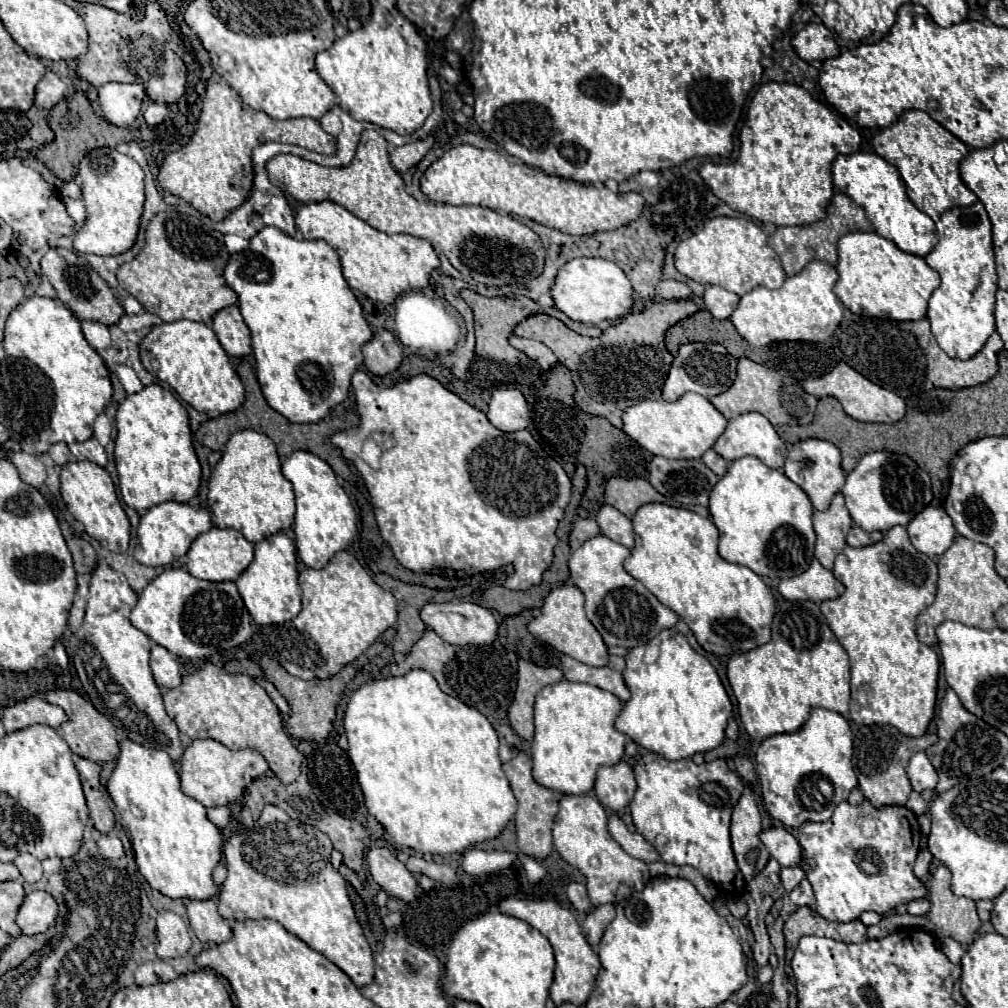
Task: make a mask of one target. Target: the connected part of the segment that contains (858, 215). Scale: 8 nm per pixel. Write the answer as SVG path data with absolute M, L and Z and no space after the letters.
M837 191L833 195L833 201L831 201L829 209L827 209L825 219L821 219L821 221L817 221L813 225L777 227L777 231L769 237L769 243L775 249L775 253L779 255L787 277L793 277L811 261L825 261L825 263L835 265L837 263L837 241L843 235L853 233L853 231L873 231L873 225L867 219L863 207L859 207L851 197Z

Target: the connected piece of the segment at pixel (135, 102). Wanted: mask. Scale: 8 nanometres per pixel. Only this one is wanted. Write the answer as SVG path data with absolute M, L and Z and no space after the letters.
M105 83L99 89L97 103L103 111L103 117L117 125L129 127L141 109L141 101L145 97L143 85L129 85L129 83Z

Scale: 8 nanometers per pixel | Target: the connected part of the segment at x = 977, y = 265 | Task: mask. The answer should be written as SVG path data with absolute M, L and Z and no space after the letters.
M977 201L969 207L953 207L941 215L937 221L937 237L939 243L935 249L925 257L925 261L941 275L939 289L933 291L929 299L927 319L931 321L931 331L939 343L939 347L957 359L971 359L975 353L983 349L991 333L995 331L995 293L997 293L997 273L995 273L995 253L991 241L991 221L987 217L985 207Z

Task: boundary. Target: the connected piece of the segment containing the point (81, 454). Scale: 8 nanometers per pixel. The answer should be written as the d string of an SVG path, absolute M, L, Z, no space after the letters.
M91 437L91 439L83 441L83 443L72 443L68 445L68 448L76 459L97 463L99 467L107 465L107 453L105 453L105 449L99 445L99 441L95 437Z

